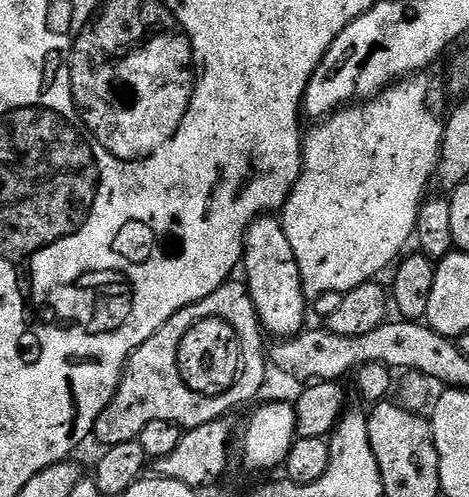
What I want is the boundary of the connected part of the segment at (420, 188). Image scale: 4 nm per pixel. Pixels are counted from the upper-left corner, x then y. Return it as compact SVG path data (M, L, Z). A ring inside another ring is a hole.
M402 79L390 86L390 88L370 98L368 101L351 104L330 114L329 117L319 120L314 130L307 132L304 137L302 150L302 174L291 191L286 204L280 210L280 220L284 231L288 235L288 243L292 243L296 264L300 267L300 279L302 289L307 298L319 297L321 293L347 293L352 287L360 287L360 283L375 280L386 268L389 270L403 256L406 244L411 244L416 227L418 212L424 198L427 196L426 188L432 185L435 169L438 167L438 156L442 146L443 118L437 117L430 110L430 89L422 79Z

